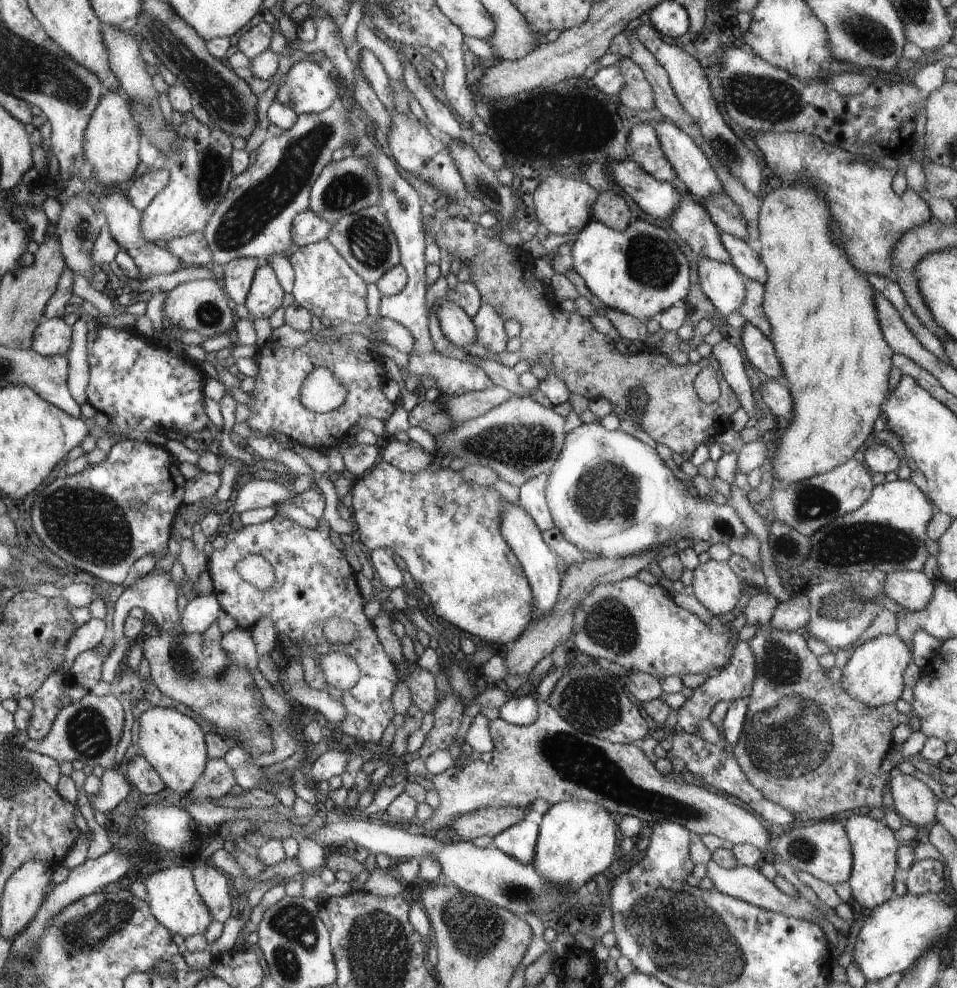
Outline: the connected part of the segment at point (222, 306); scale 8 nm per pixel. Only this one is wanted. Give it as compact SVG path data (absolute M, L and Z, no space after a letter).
M215 278L181 283L168 292L164 301L164 318L178 330L194 330L204 339L217 337L224 332L232 334L234 312L228 306L228 298L222 283Z

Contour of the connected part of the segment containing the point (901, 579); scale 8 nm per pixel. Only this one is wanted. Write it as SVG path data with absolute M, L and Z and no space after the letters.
M896 571L887 578L887 596L909 611L924 610L932 600L934 581L922 571Z

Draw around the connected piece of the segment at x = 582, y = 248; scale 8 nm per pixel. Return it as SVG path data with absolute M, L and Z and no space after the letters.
M642 219L632 220L623 231L598 221L591 222L579 232L571 250L573 268L584 278L590 292L605 307L641 321L670 309L688 294L692 284L688 260L670 234Z

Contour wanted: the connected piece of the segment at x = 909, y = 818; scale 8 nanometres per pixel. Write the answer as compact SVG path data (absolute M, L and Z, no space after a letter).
M898 771L893 772L889 783L892 806L904 822L917 828L934 824L939 800L930 786L912 775Z

